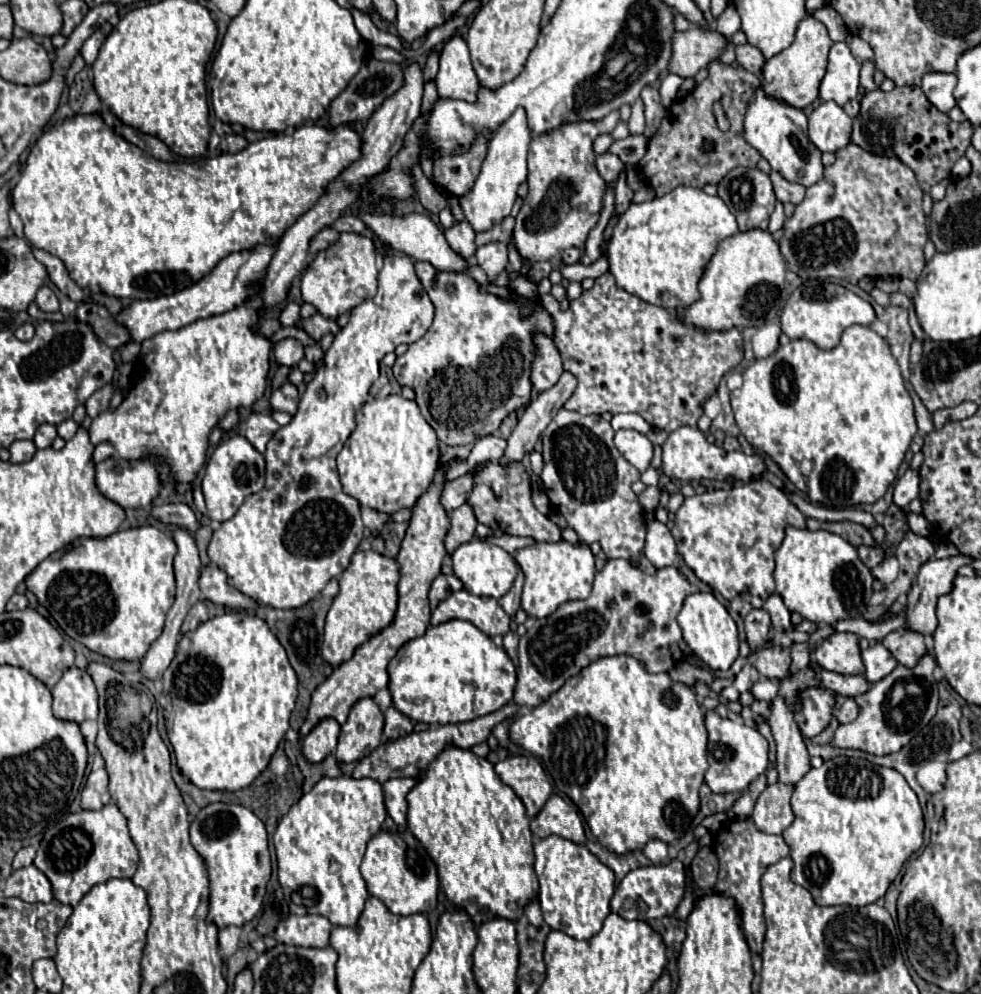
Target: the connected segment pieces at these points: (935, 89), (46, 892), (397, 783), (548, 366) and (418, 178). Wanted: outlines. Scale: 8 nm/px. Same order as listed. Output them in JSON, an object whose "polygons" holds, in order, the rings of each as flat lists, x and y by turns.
{"polygons":[[[934,71,934,73,926,73,922,77,922,91,924,91,924,95,928,97,928,101,936,109,948,113,956,105,954,95,952,95,954,83,956,83,956,75]],[[30,865,14,871,8,877,4,897,18,897,28,903,50,903,54,893,48,877,36,865]],[[388,779,382,785,388,815,398,829,406,829,406,791,410,791,410,787,414,787,414,779]],[[536,335,534,343,538,347,538,359,534,359,532,367,532,385,538,393,554,387,562,375,562,359,552,339,544,335]],[[414,165,412,167,412,175,414,175,414,181,416,181,416,191,420,195,420,203,424,205,424,209,428,209,430,213,438,215,442,209,448,207,448,201,442,193,436,191,436,187,430,183,430,179,424,175,422,167]]]}

